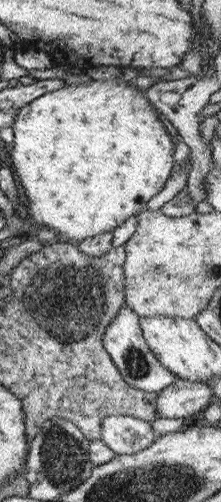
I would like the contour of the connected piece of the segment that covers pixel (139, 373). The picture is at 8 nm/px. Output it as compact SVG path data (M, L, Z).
M128 304L121 306L102 339L103 347L123 379L136 389L158 394L165 387L179 380L172 371L163 367L157 357L151 353L141 331L140 318Z

